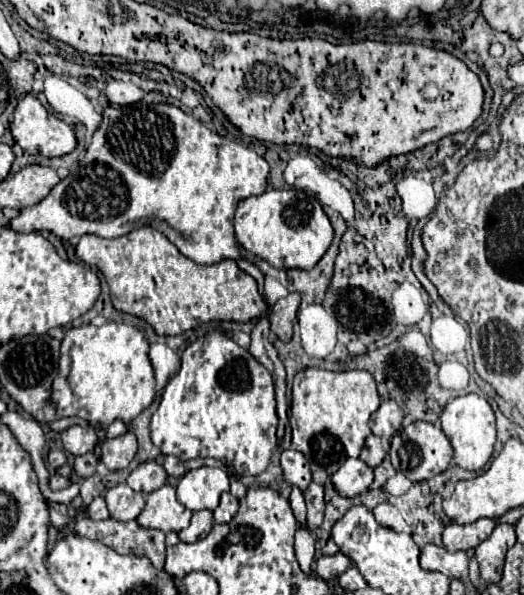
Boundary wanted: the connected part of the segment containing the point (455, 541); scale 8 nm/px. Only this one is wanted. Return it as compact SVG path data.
M479 518L477 522L467 524L467 526L451 522L443 530L443 546L451 552L477 548L483 540L489 538L493 528L495 528L495 520L491 518Z

